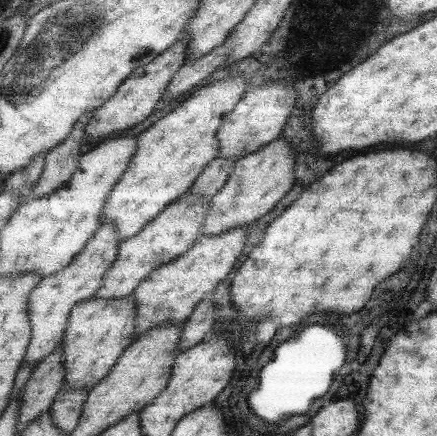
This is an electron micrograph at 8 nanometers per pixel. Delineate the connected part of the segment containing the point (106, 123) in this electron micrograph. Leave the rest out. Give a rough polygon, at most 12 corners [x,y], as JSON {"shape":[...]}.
{"shape":[[180,40],[96,110],[88,144],[146,120],[189,62]]}

